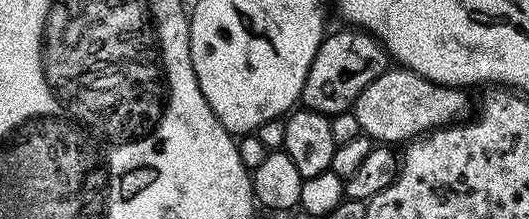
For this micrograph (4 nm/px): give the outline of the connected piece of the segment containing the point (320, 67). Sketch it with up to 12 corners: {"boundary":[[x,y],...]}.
{"boundary":[[329,33],[309,66],[301,105],[347,113],[390,68],[378,39]]}

